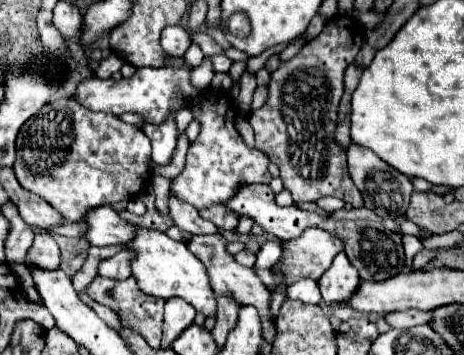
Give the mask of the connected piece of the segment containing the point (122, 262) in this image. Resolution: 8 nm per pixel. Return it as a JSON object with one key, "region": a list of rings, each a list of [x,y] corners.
{"region":[[[119,252],[111,258],[105,258],[99,262],[99,276],[105,278],[115,278],[115,280],[125,280],[131,276],[131,268],[129,268],[129,260],[131,254],[129,252]]]}

